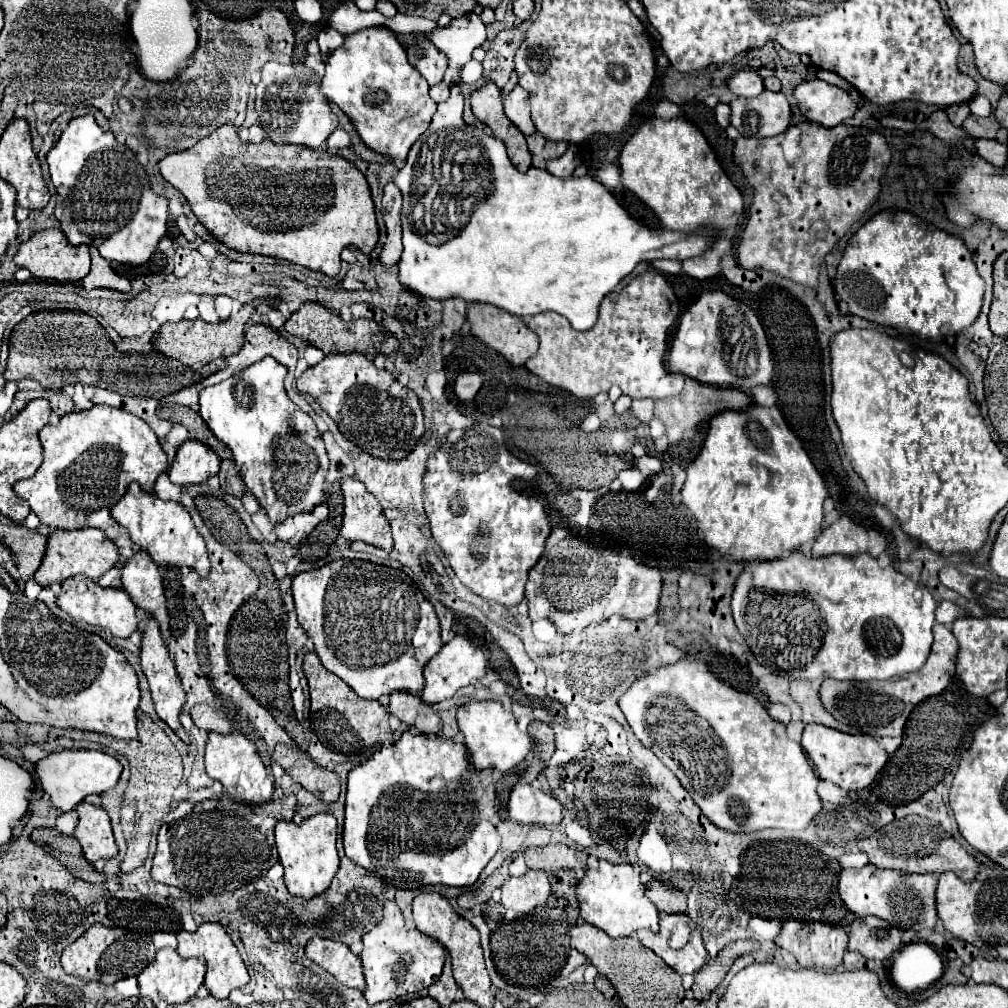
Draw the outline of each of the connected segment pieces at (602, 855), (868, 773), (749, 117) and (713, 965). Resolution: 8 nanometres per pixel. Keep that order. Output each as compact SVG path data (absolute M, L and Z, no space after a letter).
M591 839L591 843L587 845L587 847L583 847L589 855L593 855L593 857L597 857L597 859L607 859L607 861L611 861L611 863L617 863L617 859L619 859L619 853L609 845L609 843L603 843L603 845L593 845L593 839Z
M809 723L805 725L801 745L813 759L817 773L821 779L831 781L839 785L845 791L857 791L871 785L871 781L879 775L883 765L887 763L887 751L879 745L879 741L871 735L851 735L843 733L831 727L825 727L821 723Z
M763 91L759 99L735 97L731 103L731 125L747 137L771 137L787 131L791 107L785 95Z
M733 941L727 947L723 947L719 951L719 955L715 959L709 959L697 973L695 973L695 983L693 983L693 995L695 999L705 999L707 995L711 995L715 991L715 987L723 981L723 977L727 975L727 971L731 969L731 965L735 963L737 957L751 953L759 949L757 941Z

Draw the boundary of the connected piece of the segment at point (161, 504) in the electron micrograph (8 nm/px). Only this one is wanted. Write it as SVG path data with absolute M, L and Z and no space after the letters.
M131 483L127 495L119 499L119 503L111 511L113 519L129 529L131 541L139 545L143 551L151 555L157 565L163 567L191 567L201 577L209 573L209 559L203 537L197 533L191 515L181 503L163 501L153 493L147 493L139 487L139 483Z

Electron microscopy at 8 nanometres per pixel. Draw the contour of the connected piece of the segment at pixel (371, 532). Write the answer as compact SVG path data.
M349 477L341 483L343 499L345 499L345 513L341 535L347 541L365 541L379 549L391 551L393 537L389 529L389 521L385 519L379 501L363 489L363 483Z

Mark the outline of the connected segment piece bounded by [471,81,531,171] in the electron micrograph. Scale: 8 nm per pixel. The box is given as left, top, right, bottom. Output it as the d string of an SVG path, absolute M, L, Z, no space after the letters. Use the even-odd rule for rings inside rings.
M485 83L483 87L471 93L471 109L473 115L485 123L497 139L501 139L507 147L507 155L511 163L519 171L527 171L531 167L531 153L527 151L527 143L523 133L507 119L501 103L501 89L495 83Z

